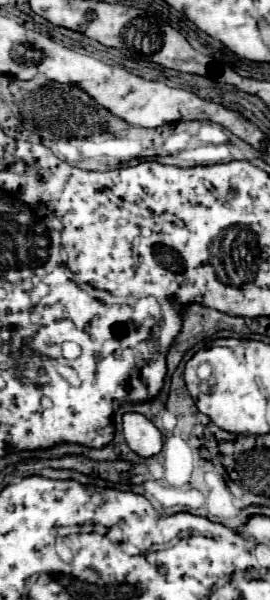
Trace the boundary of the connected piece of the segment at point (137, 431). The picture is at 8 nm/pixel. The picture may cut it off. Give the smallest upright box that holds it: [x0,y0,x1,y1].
[123,414,163,458]

